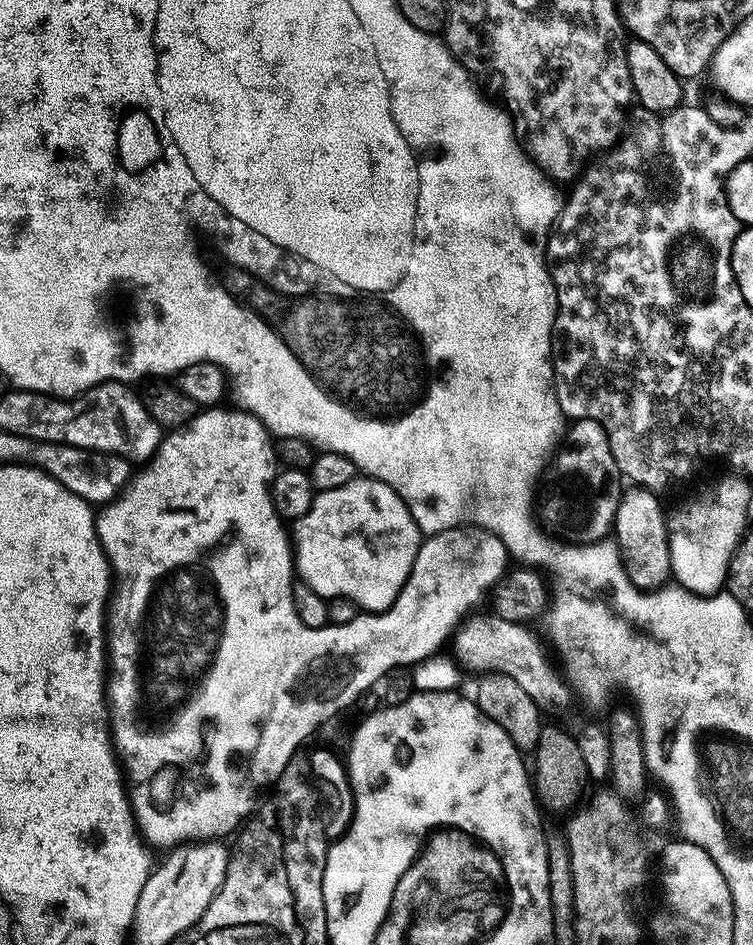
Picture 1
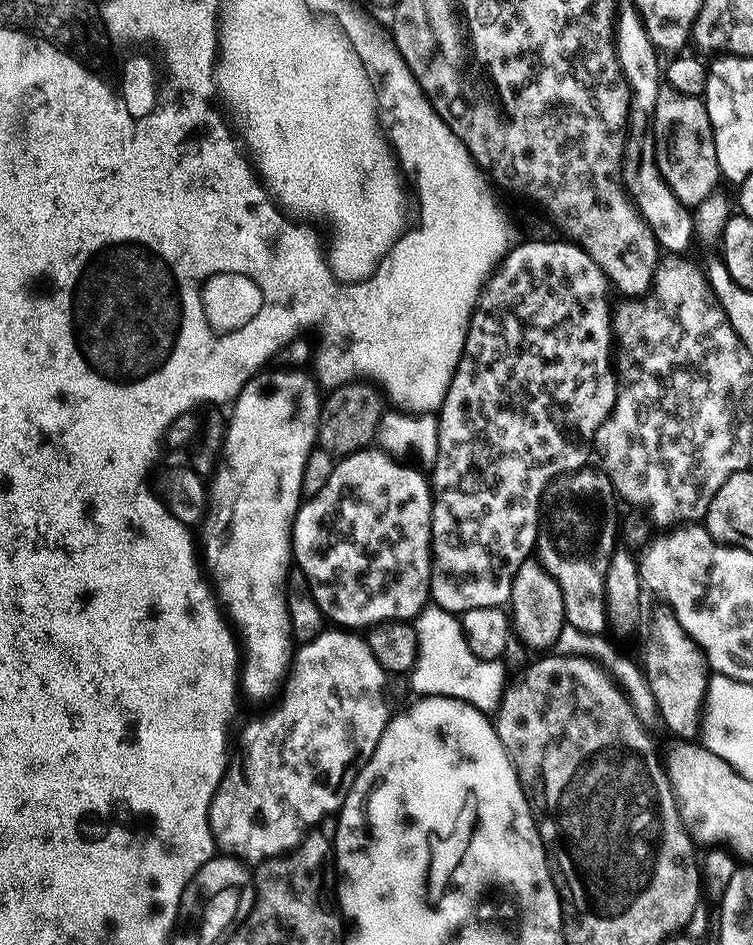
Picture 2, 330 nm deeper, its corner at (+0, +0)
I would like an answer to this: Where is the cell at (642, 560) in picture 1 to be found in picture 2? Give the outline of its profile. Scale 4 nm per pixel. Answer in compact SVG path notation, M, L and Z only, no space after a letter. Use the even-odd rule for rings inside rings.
M661 606L652 616L652 637L644 648L642 668L657 700L663 727L672 731L676 738L695 737L700 730L704 691L708 688L710 669L704 659L704 651L692 641L667 606Z

